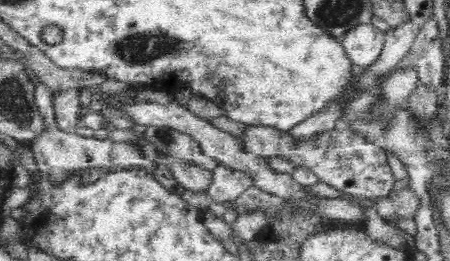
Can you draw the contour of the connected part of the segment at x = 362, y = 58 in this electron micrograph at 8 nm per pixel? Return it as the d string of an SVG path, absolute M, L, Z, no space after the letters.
M370 23L346 32L341 42L350 60L366 69L379 62L385 40L385 32Z

